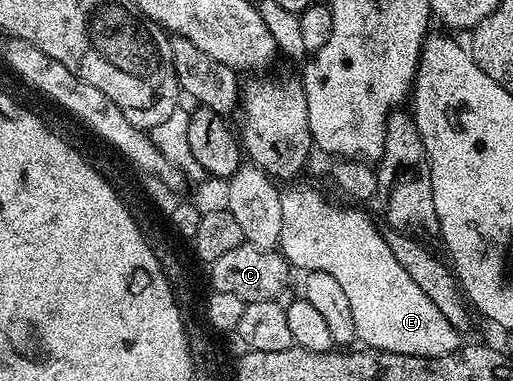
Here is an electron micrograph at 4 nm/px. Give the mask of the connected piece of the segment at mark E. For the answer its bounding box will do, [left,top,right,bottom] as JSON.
[279,188,463,356]

